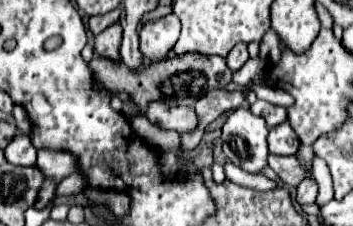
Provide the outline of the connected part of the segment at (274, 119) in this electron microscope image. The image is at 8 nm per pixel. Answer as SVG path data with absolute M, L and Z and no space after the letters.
M256 101L254 105L250 105L250 111L254 111L254 115L260 115L266 119L268 127L274 127L274 125L280 125L282 121L288 119L286 115L286 109L284 107L278 107L278 105L272 105L268 101Z

